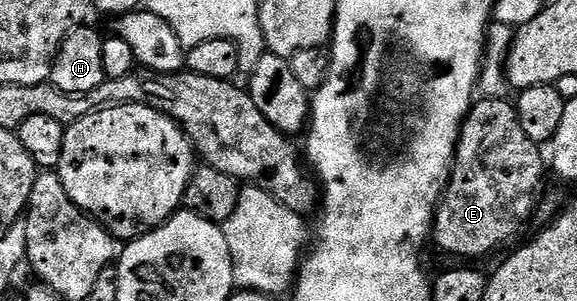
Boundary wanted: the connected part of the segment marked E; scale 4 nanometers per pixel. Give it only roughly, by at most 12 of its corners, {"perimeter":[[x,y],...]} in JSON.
{"perimeter":[[505,98],[474,101],[435,242],[477,260],[534,217],[547,172]]}

